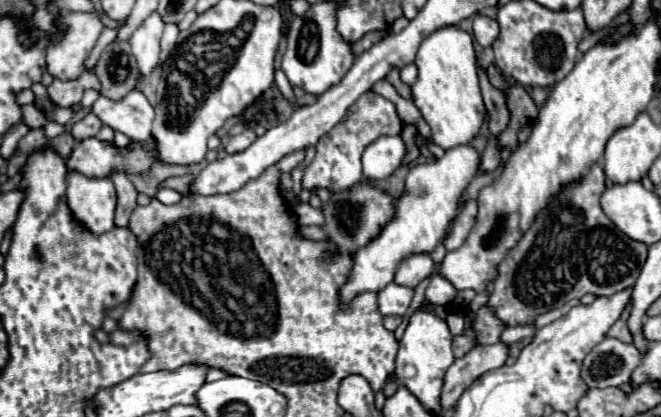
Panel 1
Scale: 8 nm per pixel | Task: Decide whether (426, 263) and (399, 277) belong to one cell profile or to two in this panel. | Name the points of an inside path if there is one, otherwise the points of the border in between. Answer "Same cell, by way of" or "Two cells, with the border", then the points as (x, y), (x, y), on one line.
Same cell, by way of (413, 271)

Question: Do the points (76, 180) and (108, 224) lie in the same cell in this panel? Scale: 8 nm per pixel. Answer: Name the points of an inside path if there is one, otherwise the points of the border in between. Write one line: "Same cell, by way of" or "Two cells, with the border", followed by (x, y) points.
Same cell, by way of (92, 200)

